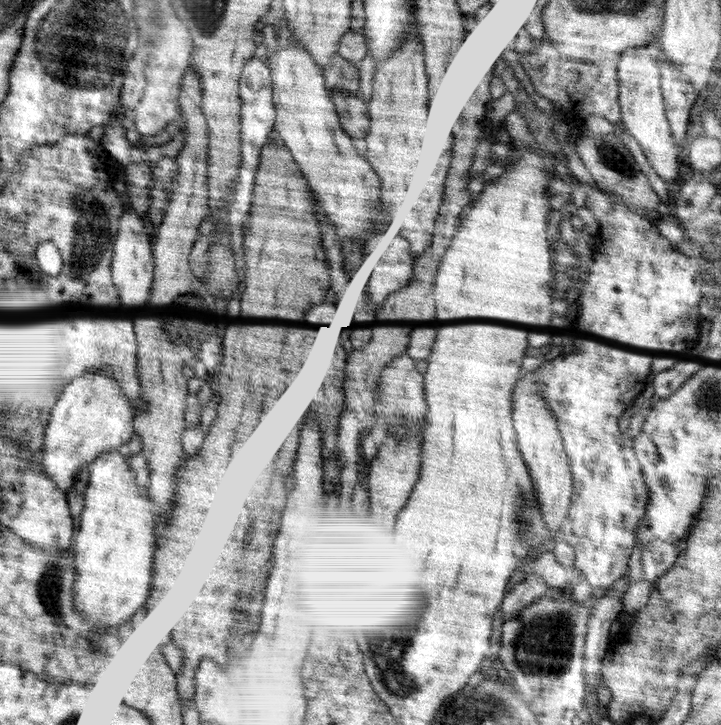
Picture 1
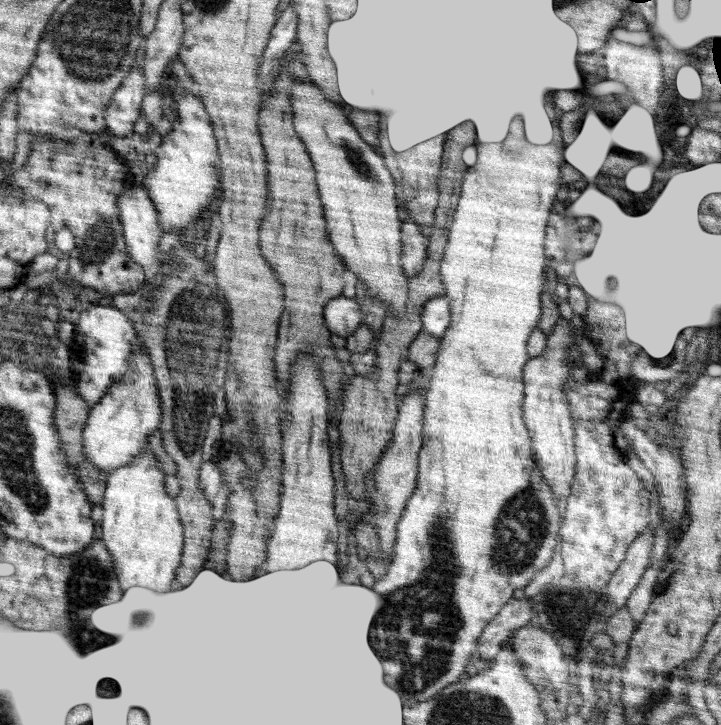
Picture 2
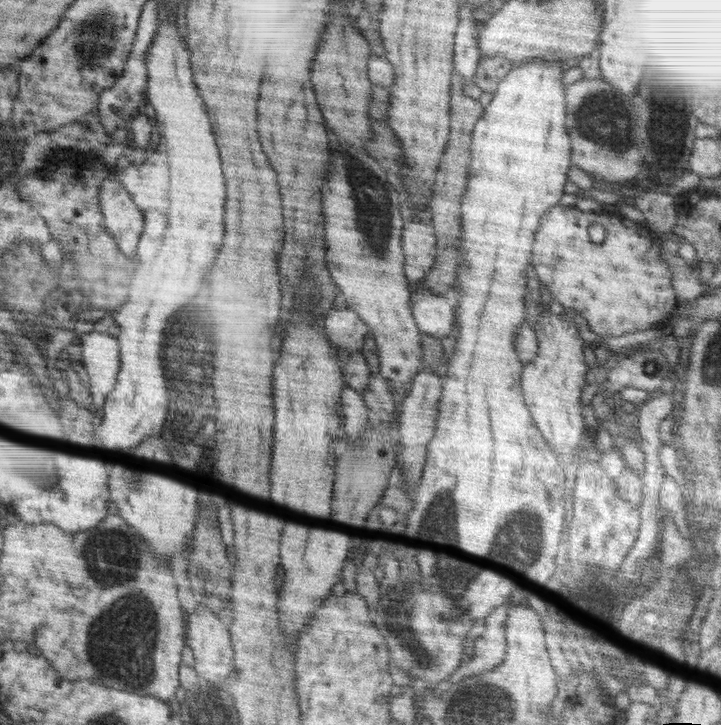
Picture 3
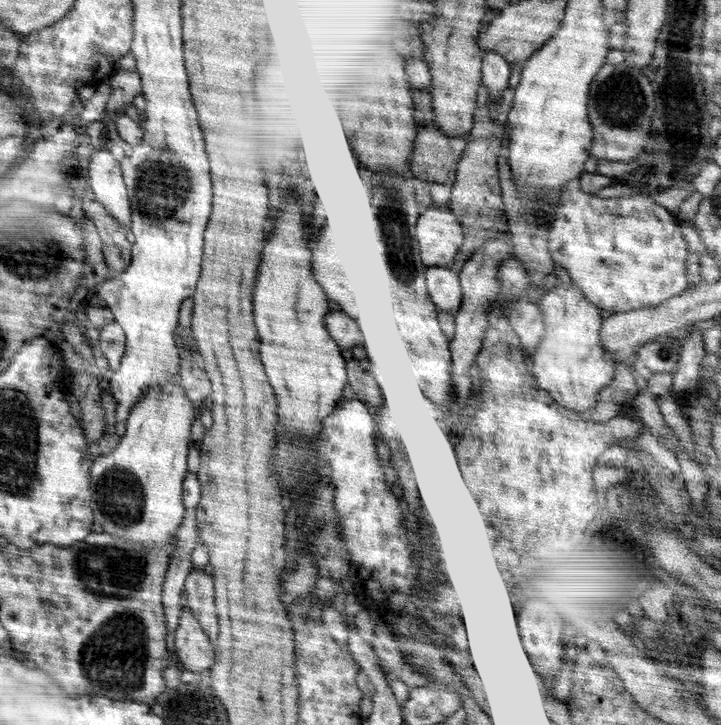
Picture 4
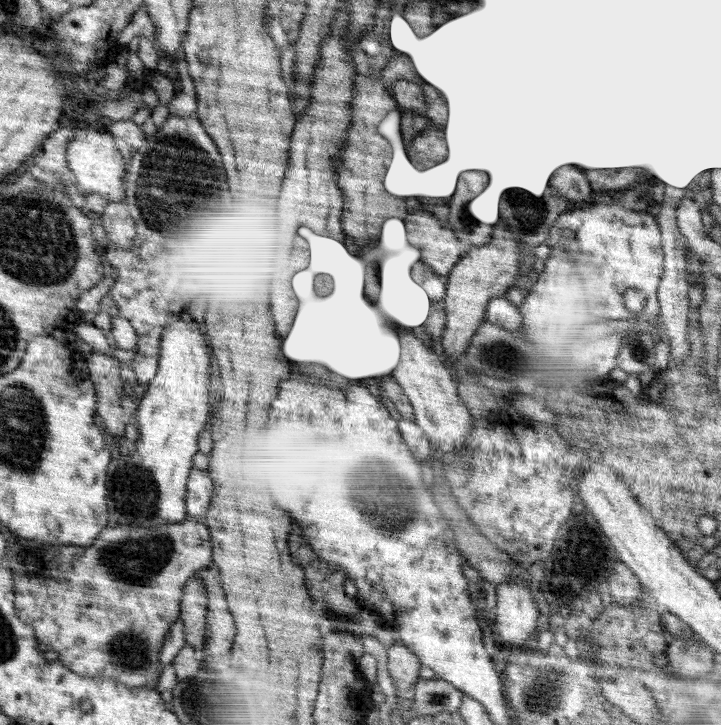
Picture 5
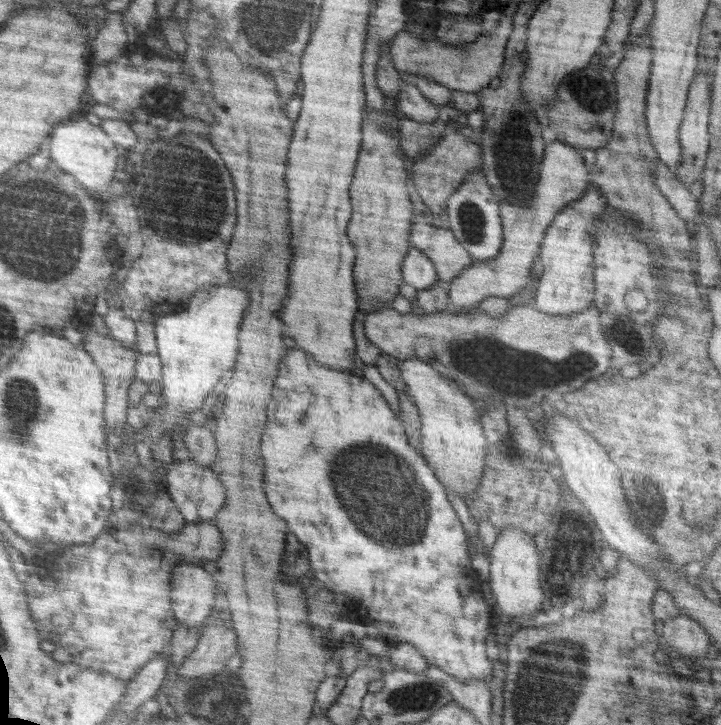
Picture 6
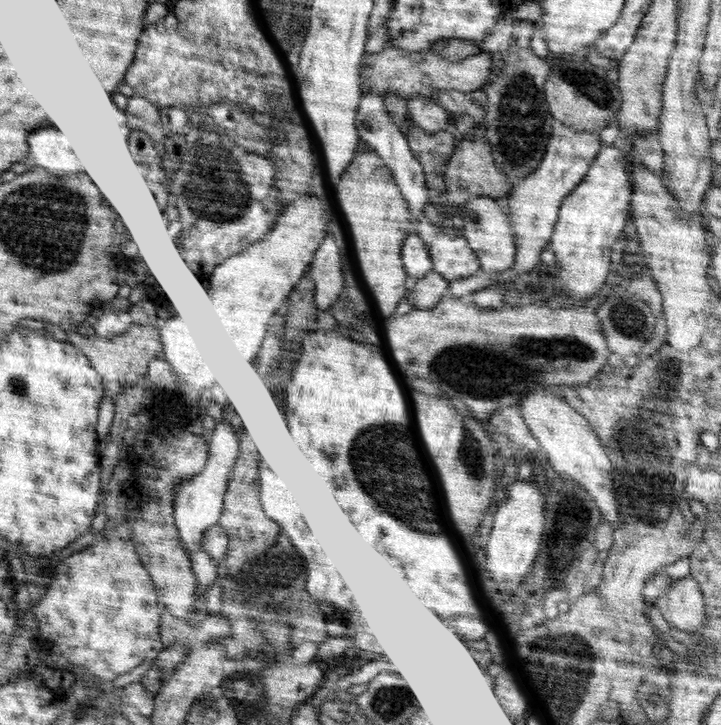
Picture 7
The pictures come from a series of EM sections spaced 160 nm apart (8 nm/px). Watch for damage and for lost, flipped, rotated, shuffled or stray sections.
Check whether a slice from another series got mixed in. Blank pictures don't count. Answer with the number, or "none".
none

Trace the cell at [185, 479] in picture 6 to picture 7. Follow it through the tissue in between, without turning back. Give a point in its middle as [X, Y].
[198, 503]

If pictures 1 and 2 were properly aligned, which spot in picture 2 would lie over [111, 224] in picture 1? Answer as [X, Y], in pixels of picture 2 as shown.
[124, 213]

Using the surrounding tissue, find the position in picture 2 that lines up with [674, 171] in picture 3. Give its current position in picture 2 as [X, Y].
[676, 165]

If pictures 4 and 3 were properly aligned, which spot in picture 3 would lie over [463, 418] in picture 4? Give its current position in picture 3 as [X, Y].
[442, 432]

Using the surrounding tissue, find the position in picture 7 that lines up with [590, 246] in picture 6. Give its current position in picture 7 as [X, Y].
[598, 240]

